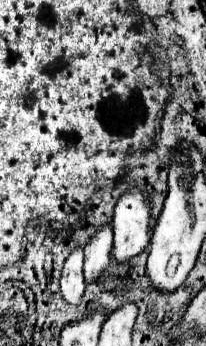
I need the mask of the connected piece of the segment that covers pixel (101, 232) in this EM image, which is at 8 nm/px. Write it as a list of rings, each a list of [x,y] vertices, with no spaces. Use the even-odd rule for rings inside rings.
[[[102,223],[92,239],[84,247],[84,275],[86,281],[94,281],[110,263],[112,253],[112,223]]]

